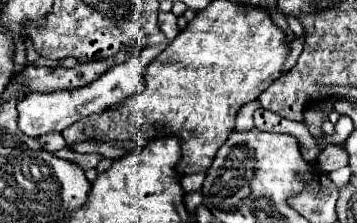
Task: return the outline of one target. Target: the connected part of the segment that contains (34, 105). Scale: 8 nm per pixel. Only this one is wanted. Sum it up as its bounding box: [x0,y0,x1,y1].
[17,45,161,139]

